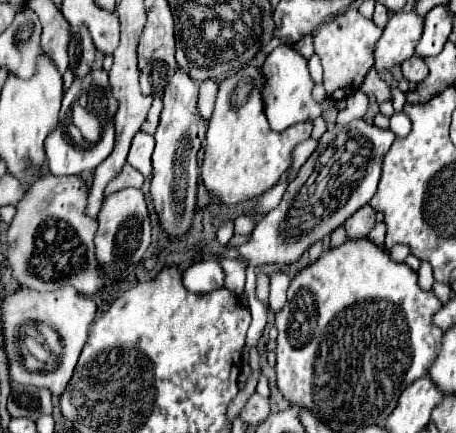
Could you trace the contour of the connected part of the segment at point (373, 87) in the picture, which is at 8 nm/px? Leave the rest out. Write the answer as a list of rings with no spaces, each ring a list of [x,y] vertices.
[[[372,68],[368,72],[359,90],[362,93],[366,93],[366,95],[374,95],[378,103],[384,103],[384,101],[390,99],[388,84],[380,79],[375,68]]]

